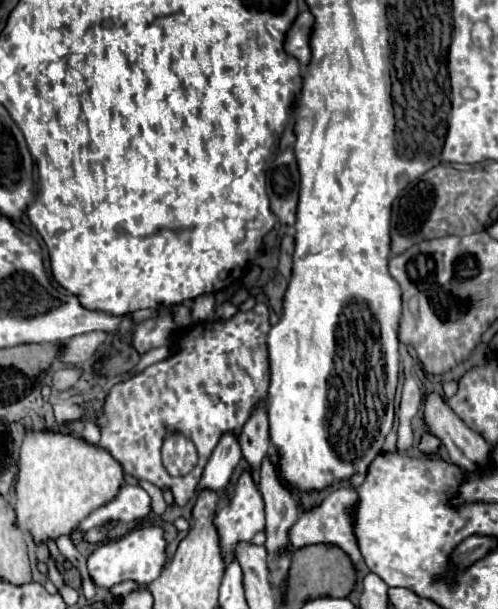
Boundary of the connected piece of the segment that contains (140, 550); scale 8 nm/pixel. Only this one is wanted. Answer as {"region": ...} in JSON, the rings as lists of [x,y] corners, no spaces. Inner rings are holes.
{"region":[[[159,527],[133,529],[131,533],[127,533],[125,537],[117,539],[117,541],[99,545],[87,557],[87,569],[91,573],[91,579],[99,587],[113,587],[115,583],[121,583],[127,579],[133,579],[133,581],[145,585],[161,575],[161,569],[165,563],[165,547],[167,547],[167,543],[165,543],[163,531]]]}

